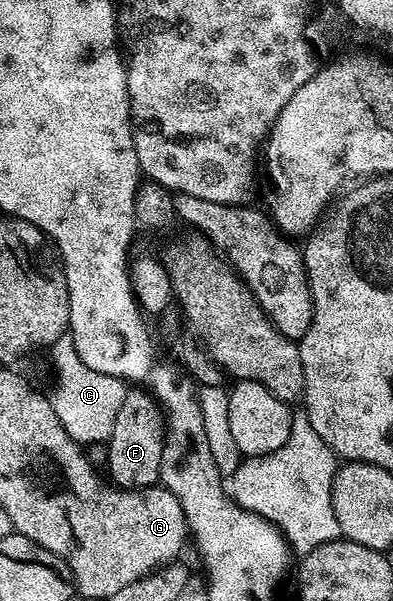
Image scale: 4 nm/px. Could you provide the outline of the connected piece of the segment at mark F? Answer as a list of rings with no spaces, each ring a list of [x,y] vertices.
[[[132,388],[121,397],[108,449],[109,479],[123,489],[141,489],[159,481],[160,456],[165,438],[165,419],[159,403],[143,389]]]

